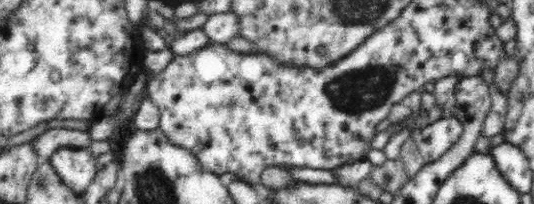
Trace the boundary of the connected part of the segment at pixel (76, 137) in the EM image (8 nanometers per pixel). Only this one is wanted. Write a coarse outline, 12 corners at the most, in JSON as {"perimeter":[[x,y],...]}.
{"perimeter":[[52,128],[29,145],[41,161],[55,152],[88,149],[87,131]]}

